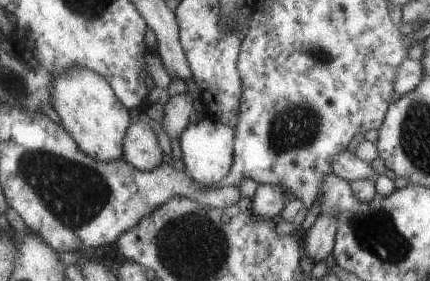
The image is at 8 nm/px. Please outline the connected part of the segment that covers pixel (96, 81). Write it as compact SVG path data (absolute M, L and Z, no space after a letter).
M74 66L60 78L54 75L53 109L61 119L63 128L76 140L80 150L98 162L124 160L124 140L132 126L129 109L120 101L104 76L94 70Z

